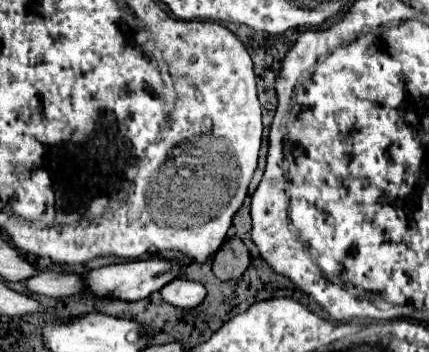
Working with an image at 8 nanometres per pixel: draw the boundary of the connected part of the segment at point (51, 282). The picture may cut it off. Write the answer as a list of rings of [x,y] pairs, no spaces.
[[[40,271],[22,283],[28,287],[28,291],[46,297],[68,297],[84,291],[80,275],[64,275],[56,271]]]

